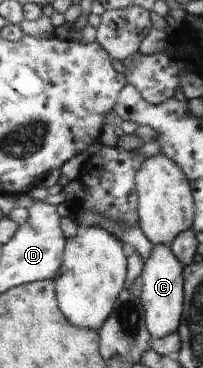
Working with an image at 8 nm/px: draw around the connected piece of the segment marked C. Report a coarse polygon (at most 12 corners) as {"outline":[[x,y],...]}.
{"outline":[[165,244],[142,269],[140,300],[155,342],[177,332],[184,264]]}

